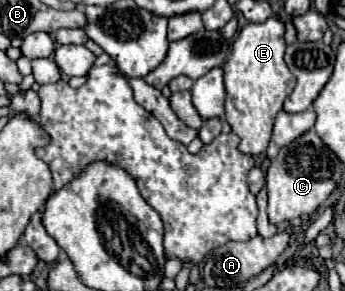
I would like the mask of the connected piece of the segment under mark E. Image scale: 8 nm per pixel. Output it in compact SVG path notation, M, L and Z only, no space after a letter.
M270 17L264 23L248 23L240 29L232 43L230 57L224 63L226 85L226 115L224 119L232 131L240 137L238 149L248 155L260 155L266 151L276 113L282 109L284 99L292 93L296 79L284 63L284 23Z

